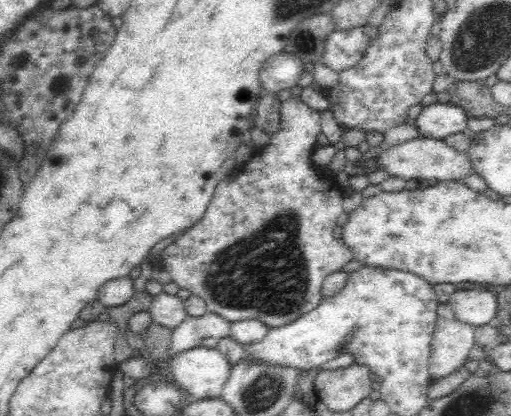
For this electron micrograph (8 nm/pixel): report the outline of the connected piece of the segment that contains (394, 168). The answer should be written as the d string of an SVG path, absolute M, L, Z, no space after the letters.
M420 135L412 140L387 148L376 158L378 158L378 165L384 167L390 176L399 177L403 180L462 181L473 172L471 160L469 160L466 152L460 152L449 147L442 139L431 139Z

